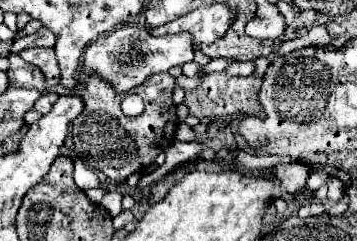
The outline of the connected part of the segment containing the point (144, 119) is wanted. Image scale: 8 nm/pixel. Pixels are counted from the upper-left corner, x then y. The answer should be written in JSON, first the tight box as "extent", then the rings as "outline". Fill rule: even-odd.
{"extent":[71,73,177,183],"outline":[[[169,73],[151,75],[145,79],[145,83],[129,91],[143,97],[145,111],[139,117],[125,117],[121,111],[121,99],[125,95],[117,93],[109,81],[91,77],[85,87],[73,87],[71,93],[77,93],[85,99],[85,111],[71,125],[71,139],[79,159],[85,161],[91,169],[109,177],[113,183],[123,183],[129,175],[141,172],[144,165],[151,165],[161,149],[171,143],[173,131],[177,127],[175,105],[171,99],[173,89],[175,77]]]}

